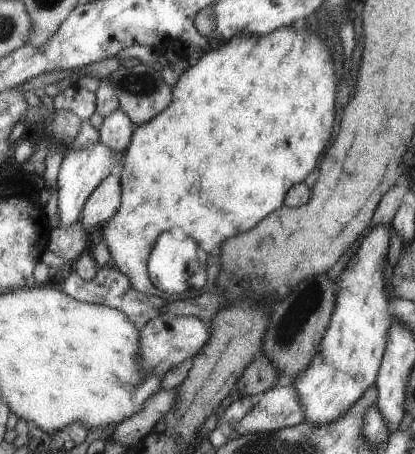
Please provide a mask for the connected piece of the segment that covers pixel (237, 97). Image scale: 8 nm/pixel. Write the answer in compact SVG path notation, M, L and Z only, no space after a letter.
M309 24L303 27L283 26L269 34L257 36L257 34L239 34L235 38L231 38L229 42L221 44L215 50L209 52L201 52L199 60L187 65L180 66L179 79L173 85L171 90L171 104L161 114L157 114L153 120L149 120L141 126L136 126L135 132L131 136L131 142L124 152L121 162L121 202L119 210L115 212L115 216L108 220L105 224L104 240L108 244L110 259L117 266L117 269L125 274L133 288L139 292L147 292L151 296L163 298L163 300L173 301L181 298L177 294L171 294L157 288L149 278L148 260L151 252L153 252L154 243L157 238L165 231L169 231L175 226L181 226L185 230L187 236L195 236L197 246L201 248L203 257L207 265L207 278L203 288L203 292L210 291L215 287L215 278L219 274L221 262L221 246L224 241L231 237L245 232L257 226L267 215L270 215L283 206L285 194L289 192L291 186L295 186L297 182L303 182L309 172L313 172L317 168L317 162L323 158L327 146L331 144L331 136L333 136L333 124L335 124L335 88L337 88L337 78L333 72L333 62L329 60L327 54L327 46L323 40L319 40L315 34L309 32Z

